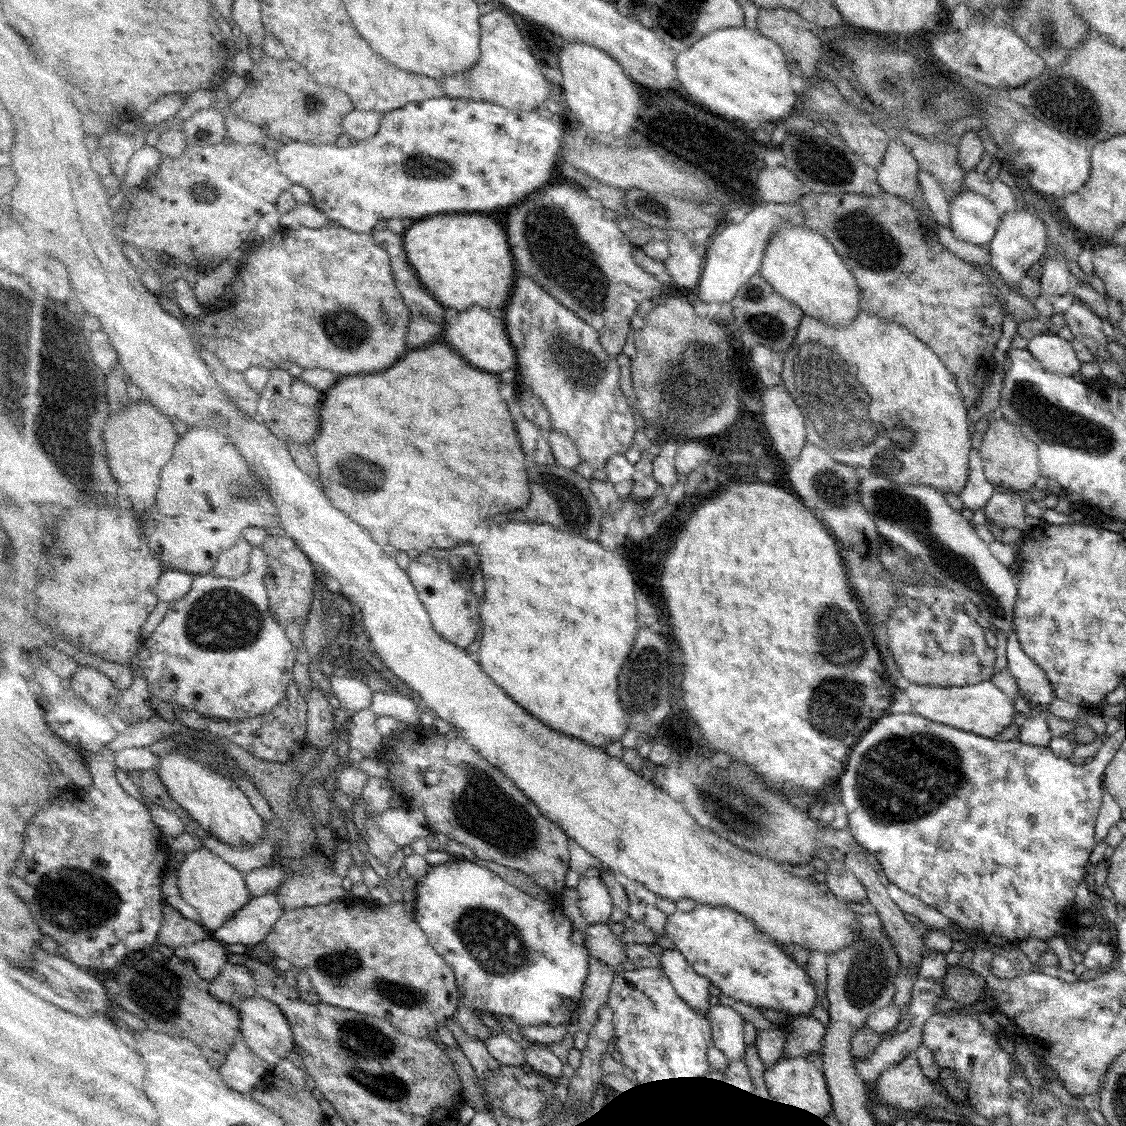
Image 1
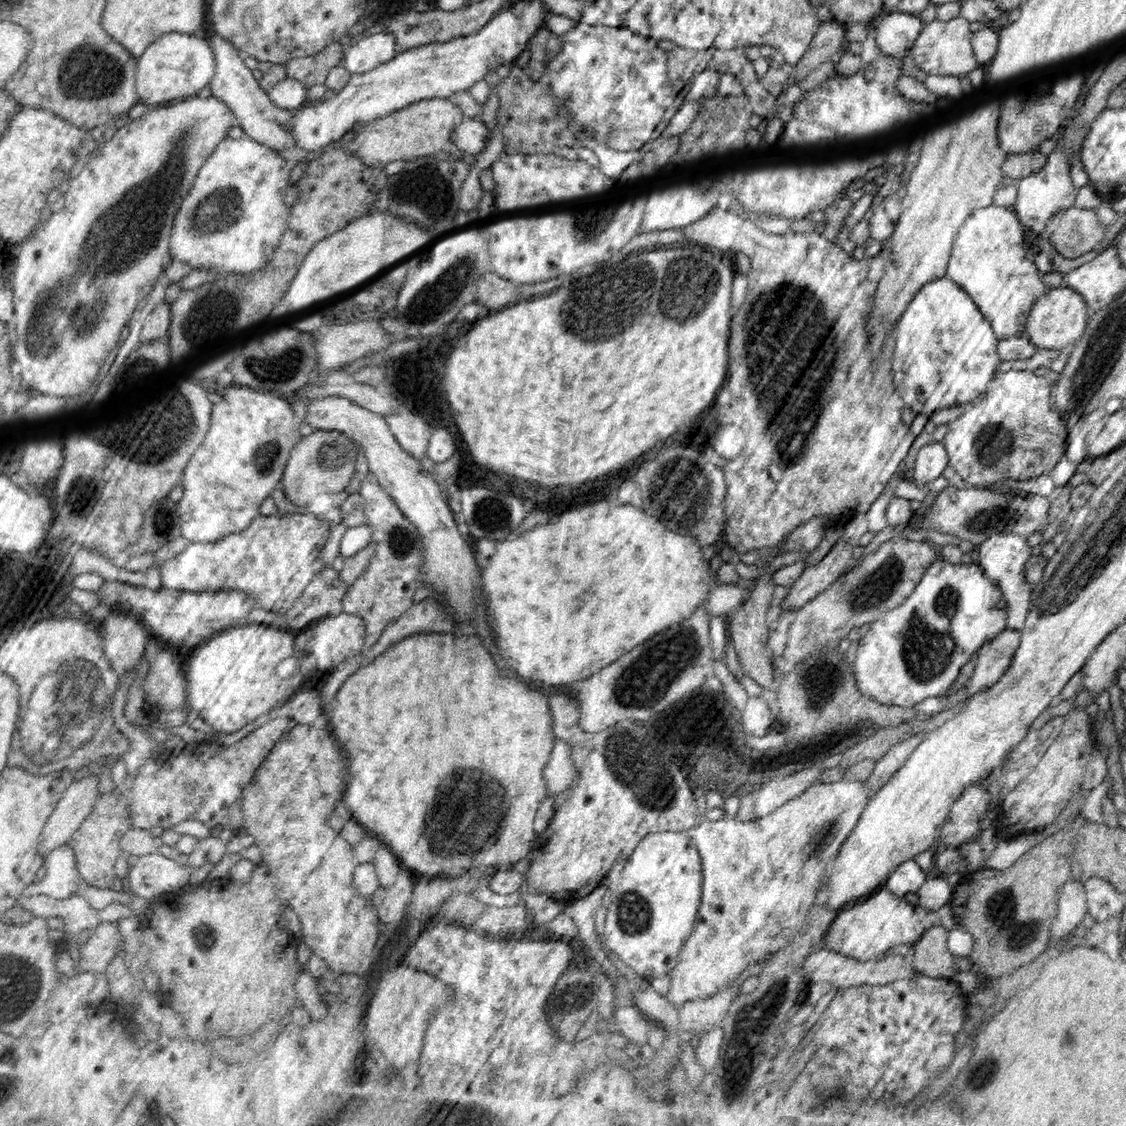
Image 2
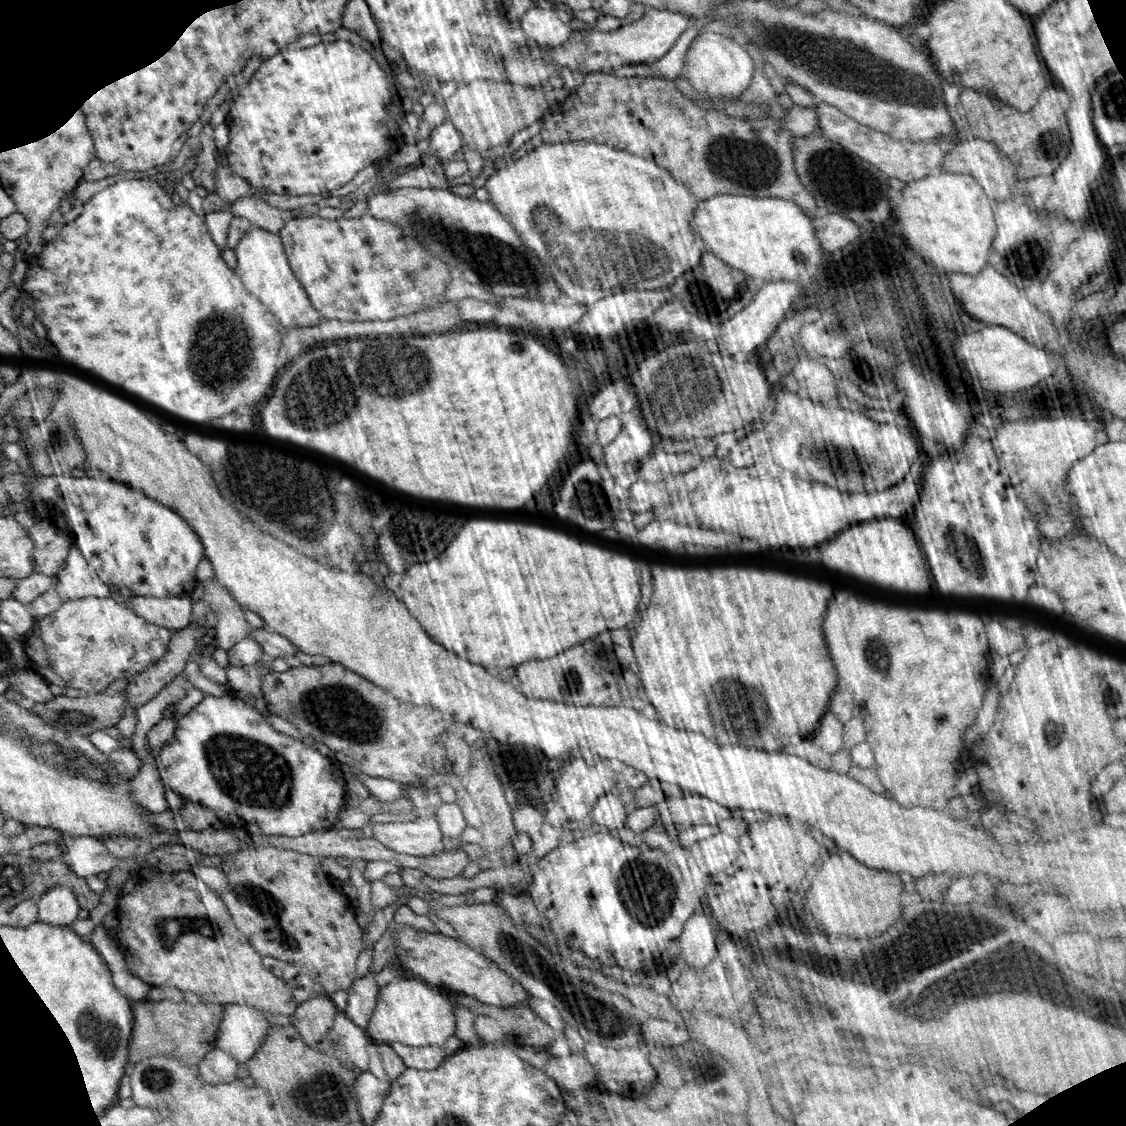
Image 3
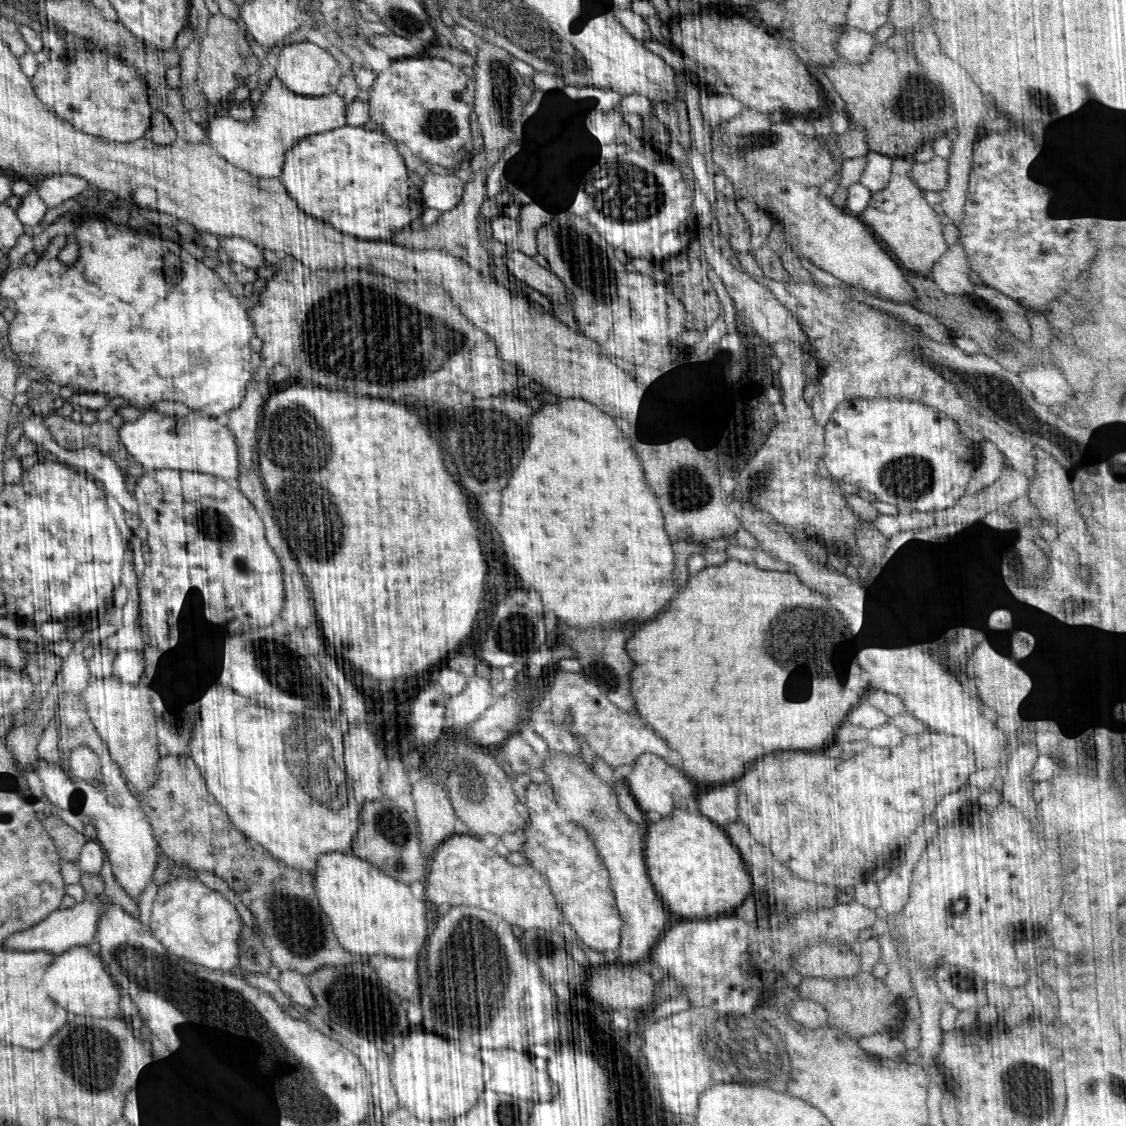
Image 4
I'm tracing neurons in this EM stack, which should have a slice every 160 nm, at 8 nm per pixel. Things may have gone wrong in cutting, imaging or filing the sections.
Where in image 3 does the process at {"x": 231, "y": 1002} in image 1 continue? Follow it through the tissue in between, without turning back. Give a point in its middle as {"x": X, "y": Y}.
{"x": 313, "y": 1019}

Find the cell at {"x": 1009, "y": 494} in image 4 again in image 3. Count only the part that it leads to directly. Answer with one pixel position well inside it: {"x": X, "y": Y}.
{"x": 698, "y": 943}

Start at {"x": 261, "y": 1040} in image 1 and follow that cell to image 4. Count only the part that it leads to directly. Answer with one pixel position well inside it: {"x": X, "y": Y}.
{"x": 854, "y": 47}

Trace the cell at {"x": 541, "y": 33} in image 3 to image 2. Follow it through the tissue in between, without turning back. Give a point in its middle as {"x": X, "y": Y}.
{"x": 362, "y": 55}

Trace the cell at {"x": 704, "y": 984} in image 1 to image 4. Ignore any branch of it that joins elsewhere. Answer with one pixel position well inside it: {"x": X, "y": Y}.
{"x": 441, "y": 193}

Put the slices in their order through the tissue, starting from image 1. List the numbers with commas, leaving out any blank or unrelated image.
1, 3, 4, 2

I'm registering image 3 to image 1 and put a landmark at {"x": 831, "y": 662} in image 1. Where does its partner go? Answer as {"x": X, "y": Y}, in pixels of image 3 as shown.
{"x": 358, "y": 377}

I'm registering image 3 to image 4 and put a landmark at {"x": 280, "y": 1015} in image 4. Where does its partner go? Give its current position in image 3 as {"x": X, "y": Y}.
{"x": 835, "y": 110}

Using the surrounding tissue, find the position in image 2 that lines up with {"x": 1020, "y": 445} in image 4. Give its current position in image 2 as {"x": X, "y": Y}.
{"x": 657, "y": 1023}

